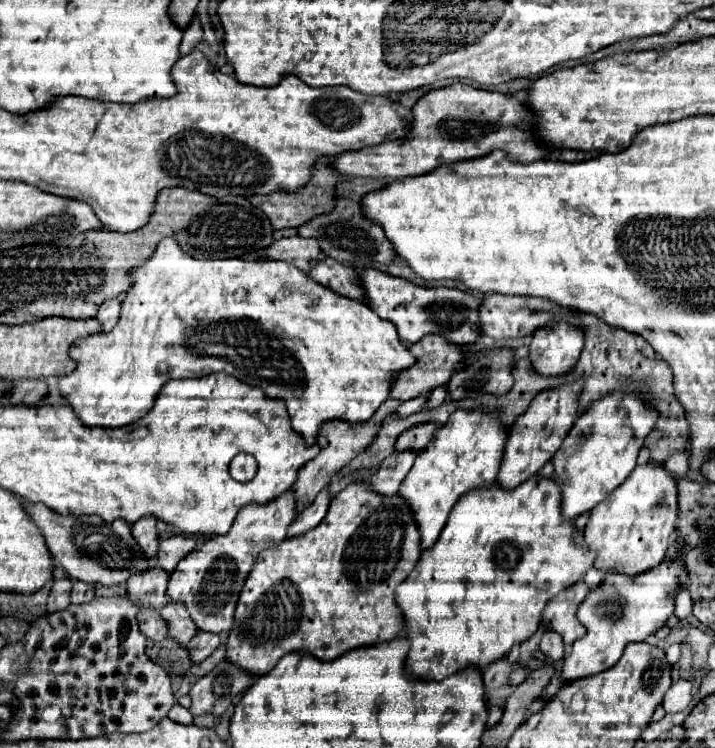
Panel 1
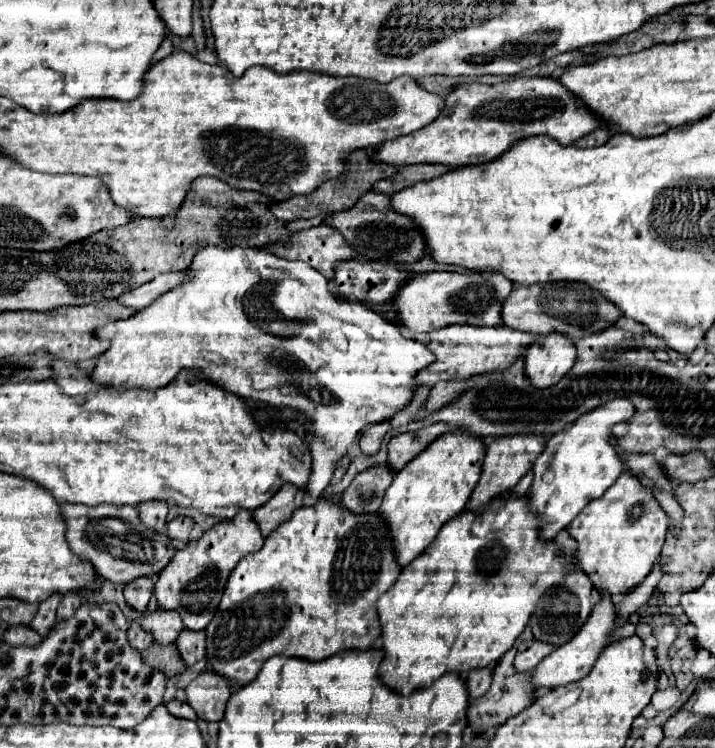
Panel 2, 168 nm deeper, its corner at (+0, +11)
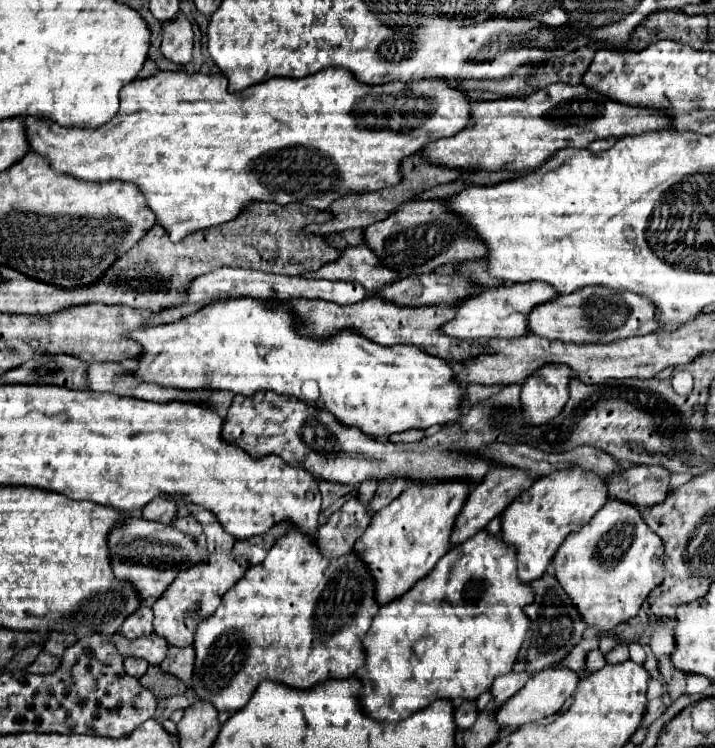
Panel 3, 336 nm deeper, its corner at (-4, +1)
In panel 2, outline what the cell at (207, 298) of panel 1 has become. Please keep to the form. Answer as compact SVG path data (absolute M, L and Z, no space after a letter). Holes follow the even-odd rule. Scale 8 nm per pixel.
M207 246L199 250L185 272L187 280L183 280L183 284L167 290L137 314L95 330L93 336L97 340L109 340L111 346L97 358L97 364L91 372L91 382L99 388L117 392L127 390L157 392L159 388L165 388L181 368L199 368L203 370L203 376L207 380L221 384L223 388L235 392L241 398L247 398L255 404L263 404L267 410L293 408L307 420L303 436L313 456L307 494L313 500L319 500L319 496L331 482L337 462L347 454L357 434L369 424L391 420L397 410L405 408L415 388L413 376L425 366L429 366L435 360L435 356L427 350L425 344L403 338L397 324L389 322L367 304L359 300L333 296L331 290L329 290L329 304L333 306L331 334L325 334L323 340L283 338L257 330L257 322L253 322L249 316L247 296L263 278L261 274L263 268L269 268L269 272L273 272L271 270L273 264L279 264L279 256L257 248L235 246L223 250L217 246Z

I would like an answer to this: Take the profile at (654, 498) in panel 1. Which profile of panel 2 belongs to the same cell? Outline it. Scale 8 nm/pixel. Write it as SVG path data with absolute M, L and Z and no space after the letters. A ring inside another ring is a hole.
M623 472L599 500L591 500L569 524L571 536L579 542L579 566L589 574L595 588L609 594L625 592L643 582L661 554L667 528L669 516L655 500L653 490L631 472Z

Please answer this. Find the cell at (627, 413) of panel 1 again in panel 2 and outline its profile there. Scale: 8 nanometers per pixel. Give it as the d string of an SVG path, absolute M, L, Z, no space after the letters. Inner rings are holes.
M611 400L579 416L569 428L547 440L543 454L535 460L535 480L529 490L531 508L541 516L541 536L555 538L559 530L595 498L599 498L627 468L617 454L613 426L627 422L635 414L635 406L627 400Z

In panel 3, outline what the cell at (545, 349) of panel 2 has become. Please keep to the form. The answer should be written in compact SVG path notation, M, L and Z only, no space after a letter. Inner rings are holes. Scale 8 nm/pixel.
M543 366L543 370L537 370L525 380L521 388L525 424L549 424L563 410L569 398L569 376L571 370L567 366Z

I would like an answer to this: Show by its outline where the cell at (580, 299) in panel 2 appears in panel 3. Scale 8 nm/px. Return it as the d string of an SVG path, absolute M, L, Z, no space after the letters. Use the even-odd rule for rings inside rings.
M587 286L575 294L559 296L551 302L535 306L529 314L529 328L533 334L567 340L567 342L613 342L631 336L645 336L659 330L655 322L655 304L631 292L619 292L605 286Z

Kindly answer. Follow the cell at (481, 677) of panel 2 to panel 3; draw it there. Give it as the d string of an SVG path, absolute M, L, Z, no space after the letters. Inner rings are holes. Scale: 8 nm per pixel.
M475 700L473 702L461 702L455 710L455 726L459 730L467 730L473 722L477 720L477 708L475 708Z

